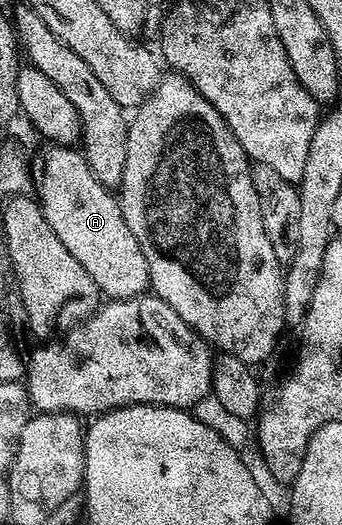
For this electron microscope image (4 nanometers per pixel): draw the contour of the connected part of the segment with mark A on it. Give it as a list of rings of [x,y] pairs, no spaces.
[[[46,143],[35,153],[34,160],[29,160],[28,170],[33,194],[48,225],[52,225],[52,233],[56,233],[60,245],[84,265],[99,292],[110,301],[137,299],[147,294],[150,274],[148,261],[144,261],[144,253],[140,253],[140,241],[136,241],[132,229],[128,229],[128,221],[124,221],[119,196],[92,177],[92,169],[88,169],[81,150]]]

